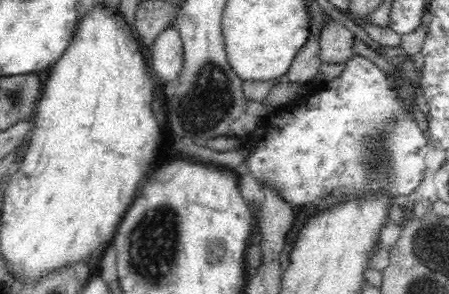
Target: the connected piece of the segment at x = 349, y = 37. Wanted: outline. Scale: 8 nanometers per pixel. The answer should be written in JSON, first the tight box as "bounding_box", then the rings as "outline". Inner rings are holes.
{"bounding_box":[319,19,354,64],"outline":[[[329,19],[329,24],[320,35],[319,56],[325,64],[345,64],[354,56],[353,34],[335,19]]]}

